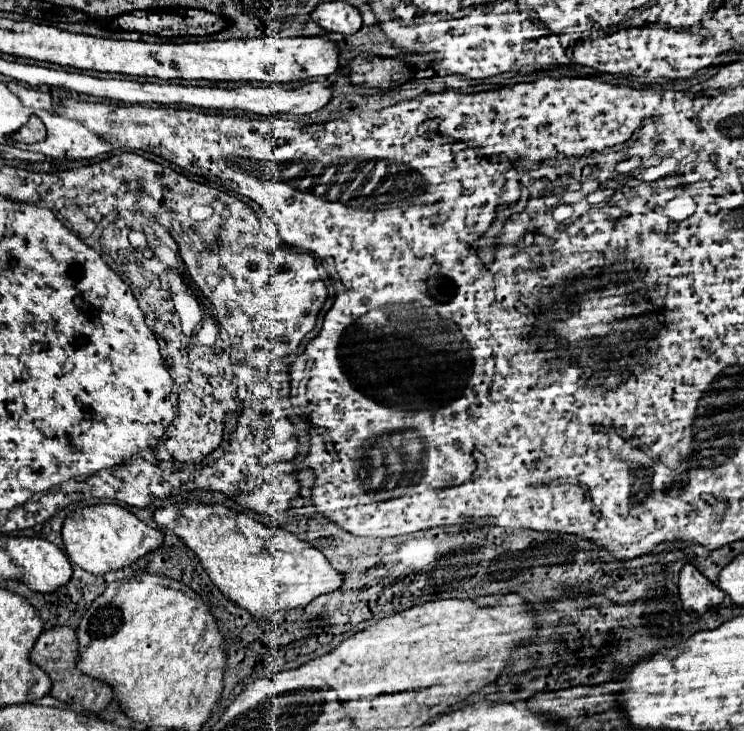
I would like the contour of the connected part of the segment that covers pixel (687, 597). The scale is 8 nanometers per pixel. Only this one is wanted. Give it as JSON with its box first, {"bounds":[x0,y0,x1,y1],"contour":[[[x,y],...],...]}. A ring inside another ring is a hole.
{"bounds":[678,563,724,615],"contour":[[[686,563],[678,577],[680,599],[686,613],[704,615],[710,607],[722,603],[724,591],[706,579],[692,563]]]}

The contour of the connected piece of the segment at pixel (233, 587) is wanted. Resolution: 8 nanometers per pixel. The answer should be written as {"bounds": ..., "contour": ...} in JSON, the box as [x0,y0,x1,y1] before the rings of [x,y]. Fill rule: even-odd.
{"bounds":[154,501,342,617],"contour":[[[180,501],[168,507],[160,507],[154,511],[154,521],[160,527],[166,527],[174,531],[182,541],[198,555],[200,563],[204,565],[210,579],[216,583],[216,587],[234,603],[250,611],[258,617],[282,617],[286,609],[294,609],[300,605],[310,603],[314,597],[322,593],[336,591],[342,585],[340,573],[330,565],[330,561],[324,557],[324,553],[310,543],[298,539],[294,533],[286,529],[270,529],[268,525],[244,515],[236,513],[234,509],[228,509],[224,503],[190,503]]]}

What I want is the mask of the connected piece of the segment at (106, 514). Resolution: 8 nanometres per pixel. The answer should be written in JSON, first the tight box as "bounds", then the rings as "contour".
{"bounds":[62,503,162,575],"contour":[[[98,503],[92,507],[74,509],[62,527],[64,551],[70,563],[82,567],[92,575],[104,575],[106,571],[126,567],[138,557],[154,551],[162,543],[162,531],[146,525],[128,509],[116,503]]]}

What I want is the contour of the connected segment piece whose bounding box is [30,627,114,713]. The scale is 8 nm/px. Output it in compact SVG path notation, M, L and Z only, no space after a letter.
M52 627L52 629L44 631L38 637L38 641L30 653L30 659L50 675L50 679L52 679L50 695L68 705L80 705L84 711L98 713L114 699L114 689L108 683L104 683L96 677L88 677L76 667L78 665L78 639L76 639L74 627Z

